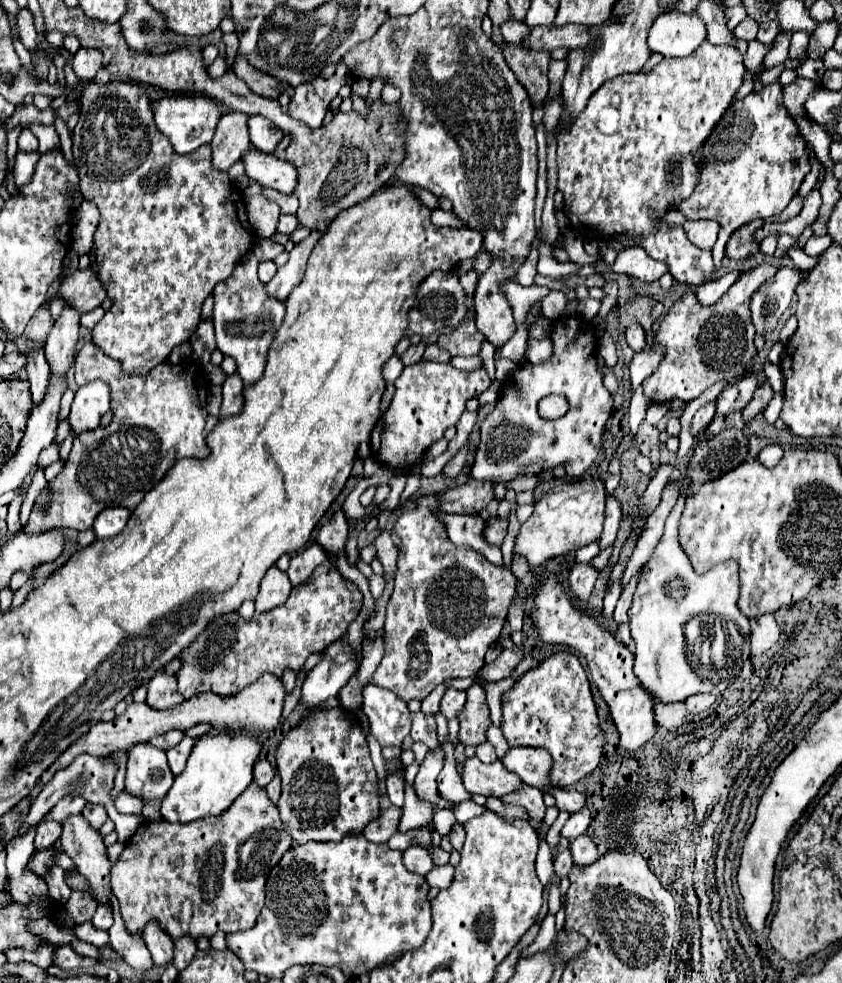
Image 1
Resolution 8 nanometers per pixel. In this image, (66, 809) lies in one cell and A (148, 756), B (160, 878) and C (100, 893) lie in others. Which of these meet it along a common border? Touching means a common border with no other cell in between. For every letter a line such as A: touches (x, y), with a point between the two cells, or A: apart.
A: apart
B: apart
C: touches (71, 816)

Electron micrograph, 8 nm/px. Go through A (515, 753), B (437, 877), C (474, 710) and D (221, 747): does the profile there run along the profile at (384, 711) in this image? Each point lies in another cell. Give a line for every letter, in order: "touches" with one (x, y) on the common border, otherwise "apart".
A: apart
B: apart
C: apart
D: apart

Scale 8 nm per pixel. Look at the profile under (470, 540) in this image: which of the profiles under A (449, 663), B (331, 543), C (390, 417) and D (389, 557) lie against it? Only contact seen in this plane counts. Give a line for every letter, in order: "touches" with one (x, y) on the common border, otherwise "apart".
A: touches (463, 545)
B: apart
C: apart
D: apart

